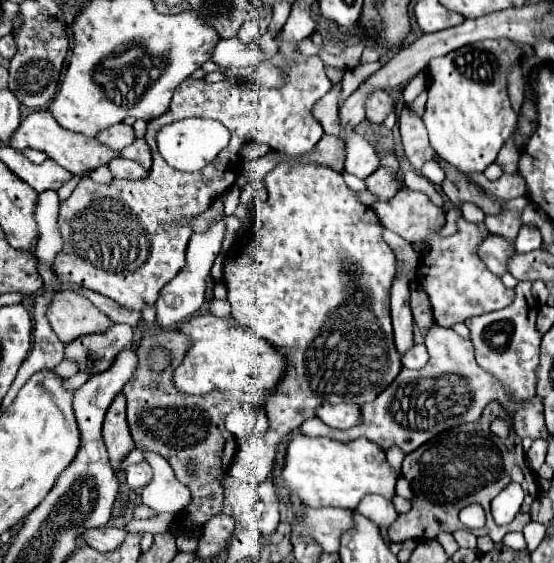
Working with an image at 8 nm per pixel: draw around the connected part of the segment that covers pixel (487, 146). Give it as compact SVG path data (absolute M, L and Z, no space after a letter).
M505 38L481 40L453 54L433 58L427 68L429 100L423 122L429 132L431 148L439 158L461 172L483 172L495 162L501 146L511 136L517 114L507 96L507 68L521 58L521 50Z

